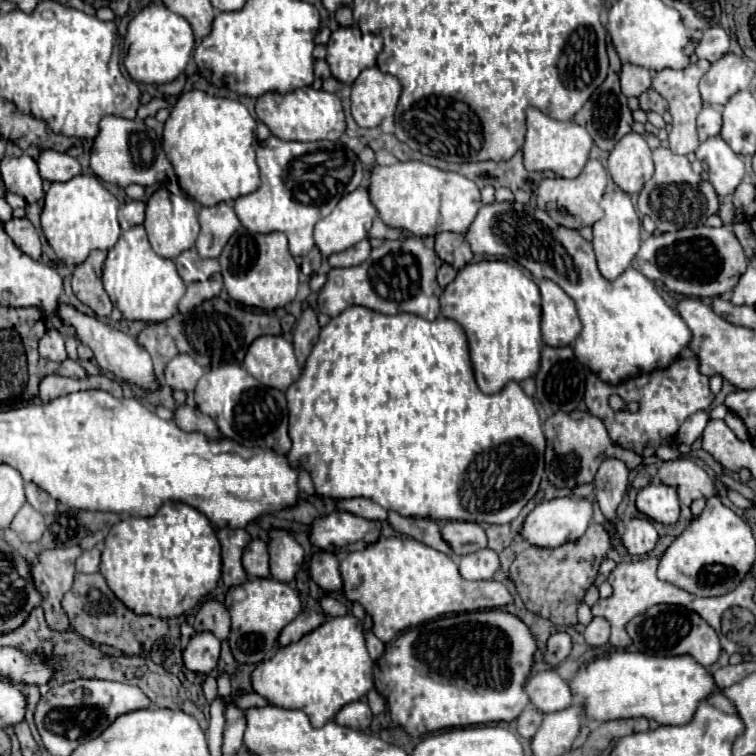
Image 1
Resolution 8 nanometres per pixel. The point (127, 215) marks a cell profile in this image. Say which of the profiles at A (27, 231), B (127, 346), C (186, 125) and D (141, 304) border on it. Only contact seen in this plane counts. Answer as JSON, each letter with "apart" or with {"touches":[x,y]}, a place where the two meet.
{"A":"apart","B":"apart","C":"apart","D":{"touches":[131,227]}}

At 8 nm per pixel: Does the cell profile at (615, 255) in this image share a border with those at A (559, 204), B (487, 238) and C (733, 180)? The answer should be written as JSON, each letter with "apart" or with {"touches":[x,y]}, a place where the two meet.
{"A":{"touches":[601,209]},"B":{"touches":[599,270]},"C":"apart"}

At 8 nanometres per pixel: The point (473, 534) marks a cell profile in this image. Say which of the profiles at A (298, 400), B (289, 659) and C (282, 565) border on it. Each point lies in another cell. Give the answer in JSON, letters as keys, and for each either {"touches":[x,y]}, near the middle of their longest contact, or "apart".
{"A":{"touches":[464,520]},"B":"apart","C":"apart"}

